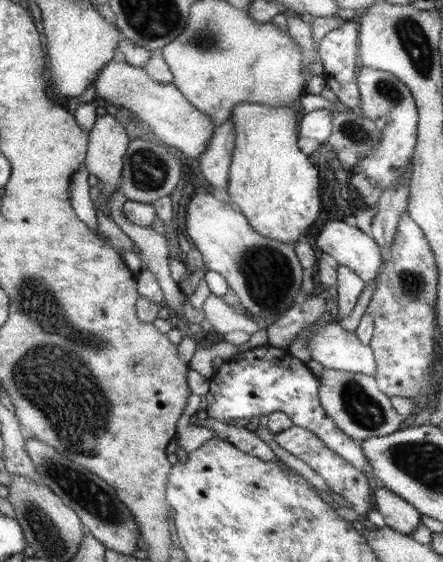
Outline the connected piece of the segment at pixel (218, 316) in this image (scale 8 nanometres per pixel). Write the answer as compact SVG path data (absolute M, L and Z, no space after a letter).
M210 294L202 301L200 308L203 309L205 314L205 321L217 331L217 333L225 334L231 331L243 331L251 335L258 330L255 321L248 315L238 315L227 305L221 297Z

